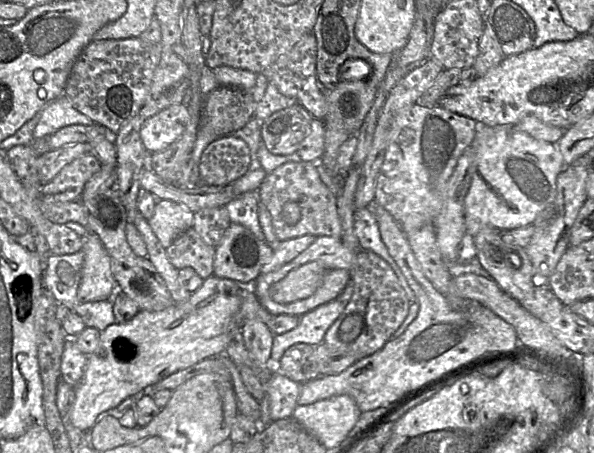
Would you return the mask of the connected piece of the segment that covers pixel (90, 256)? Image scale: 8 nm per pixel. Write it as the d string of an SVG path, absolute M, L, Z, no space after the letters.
M98 235L83 236L84 261L77 296L82 302L112 300L117 292L111 257Z

